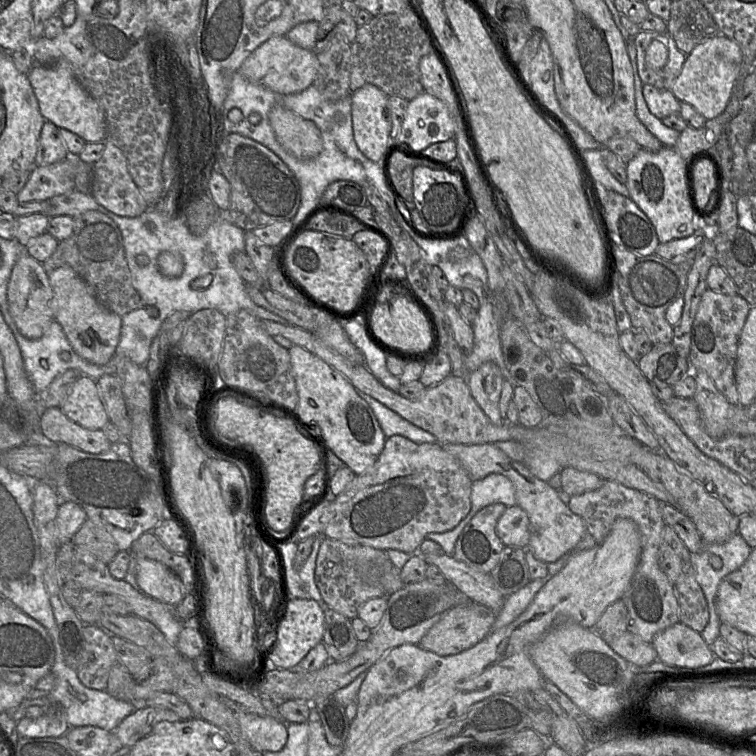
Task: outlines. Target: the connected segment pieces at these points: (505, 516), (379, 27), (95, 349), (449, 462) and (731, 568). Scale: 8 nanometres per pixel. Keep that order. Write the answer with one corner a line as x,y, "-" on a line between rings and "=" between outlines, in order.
518,505
506,507
497,521
496,532
505,546
527,549
530,541
527,513
=
415,9
374,16
368,23
358,26
356,37
350,45
352,92
372,84
388,96
412,100
425,91
419,64
425,55
433,52
437,56
437,52
423,19
=
61,266
48,274
53,290
53,312
74,351
96,365
107,364
115,354
120,340
121,316
107,309
96,298
92,287
70,266
=
394,435
388,437
384,448
375,463
364,473
356,475
345,490
336,497
331,497
330,519
324,529
323,537
343,541
349,544
361,544
371,546
378,550
396,549
410,555
418,553
421,543
427,539
429,533
446,532
455,528
471,510
471,488
472,480
460,462
450,454
444,446
436,443
415,443
403,436
=
735,533
726,542
703,545
699,552
692,554
691,562
695,570
695,578
704,593
709,610
709,621
704,630
701,632
704,641
709,646
711,646
720,636
719,629
721,620
717,612
717,595
719,585
724,577
739,569
746,562
751,550
751,547
742,538
742,536

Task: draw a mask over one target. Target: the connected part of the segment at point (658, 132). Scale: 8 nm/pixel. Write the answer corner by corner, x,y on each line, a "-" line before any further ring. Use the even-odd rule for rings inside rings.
628,37
626,44
633,70
636,116
663,146
674,147
679,140
680,132
666,126
661,119
649,111
642,92
644,84
639,77
638,68
636,66
636,49
633,37

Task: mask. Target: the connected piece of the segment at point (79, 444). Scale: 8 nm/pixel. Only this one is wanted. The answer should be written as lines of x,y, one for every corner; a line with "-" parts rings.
60,407
43,411
40,431
47,442
66,444
91,454
106,453
111,443
103,430
90,430
70,420

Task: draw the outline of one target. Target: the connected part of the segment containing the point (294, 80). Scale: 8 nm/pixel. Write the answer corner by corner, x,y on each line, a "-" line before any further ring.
275,36
254,50
238,71
252,83
275,93
287,95
299,93
311,86
316,78
317,70
318,61
313,51
294,44
287,36

